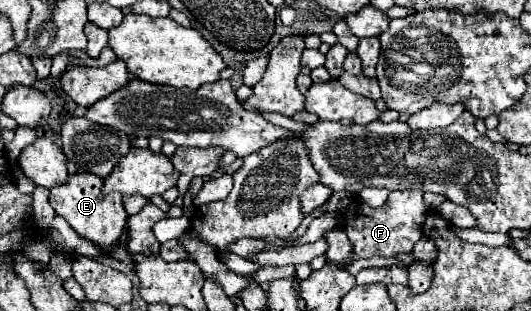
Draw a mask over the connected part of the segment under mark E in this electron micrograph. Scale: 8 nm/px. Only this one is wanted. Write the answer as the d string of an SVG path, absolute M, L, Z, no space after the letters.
M75 173L69 175L67 183L53 187L49 193L49 203L55 209L57 215L61 215L77 235L97 245L105 255L111 255L111 251L121 243L121 235L127 225L127 213L123 209L121 195L115 193L103 193L103 179L93 173Z

